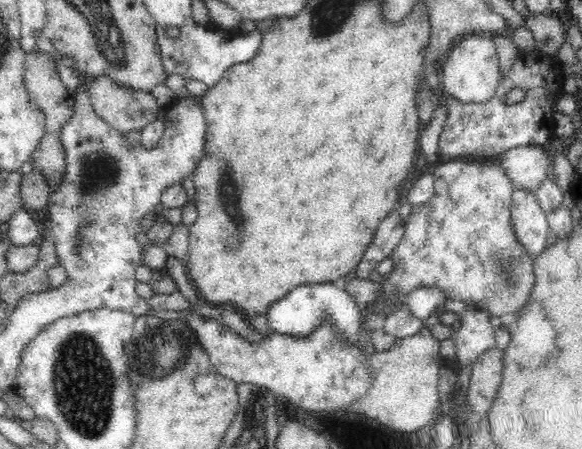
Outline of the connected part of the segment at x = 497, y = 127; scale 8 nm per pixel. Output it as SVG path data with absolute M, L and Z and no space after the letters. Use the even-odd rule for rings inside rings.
M547 51L545 54L521 52L509 74L501 80L499 88L486 102L461 102L447 94L444 96L448 108L447 124L444 124L443 132L439 136L441 154L449 156L449 160L473 160L499 156L499 152L518 146L545 144L551 136L555 136L555 102L564 94L562 88L566 78L563 65L559 66L555 58L547 56ZM513 89L524 90L524 97L521 102L509 104L505 101L505 96Z

